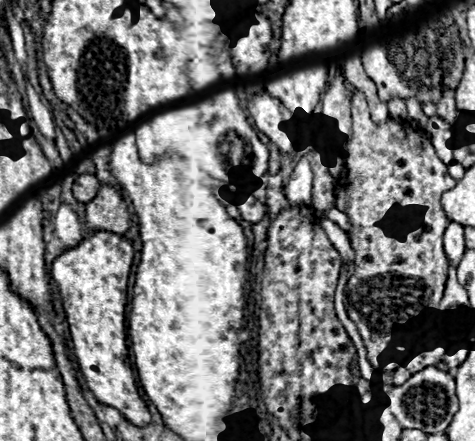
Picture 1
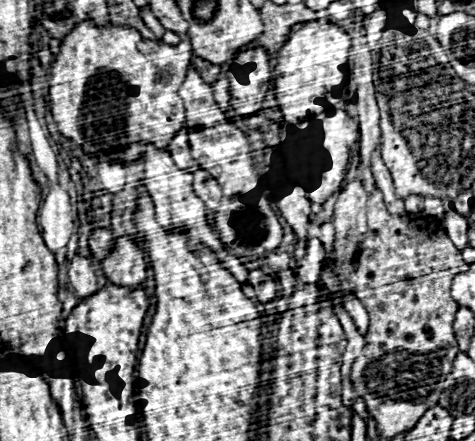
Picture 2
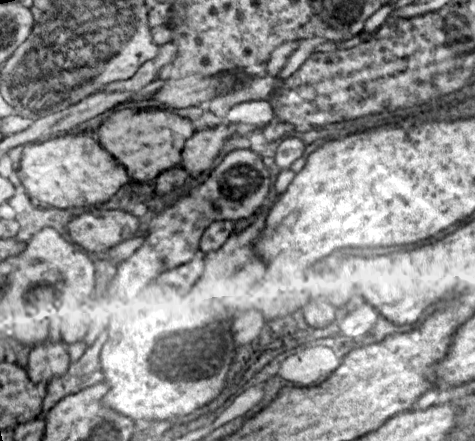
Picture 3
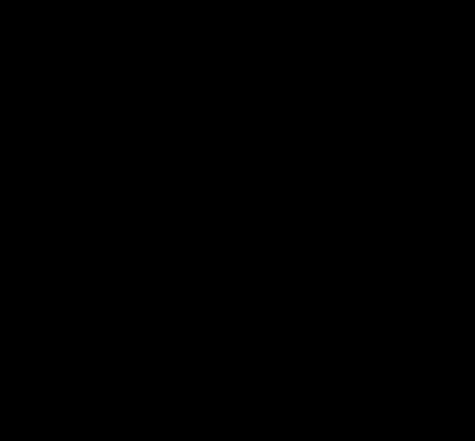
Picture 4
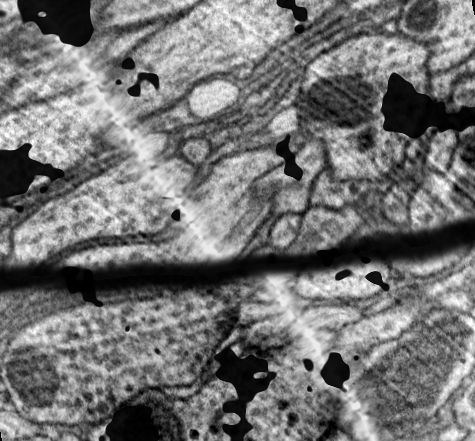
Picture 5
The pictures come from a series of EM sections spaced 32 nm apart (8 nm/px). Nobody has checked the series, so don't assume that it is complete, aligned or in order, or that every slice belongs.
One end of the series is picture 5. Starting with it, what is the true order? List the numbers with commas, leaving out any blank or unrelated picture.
5, 1, 3, 2

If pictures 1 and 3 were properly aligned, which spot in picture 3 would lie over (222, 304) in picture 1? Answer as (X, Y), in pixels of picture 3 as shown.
(386, 151)

